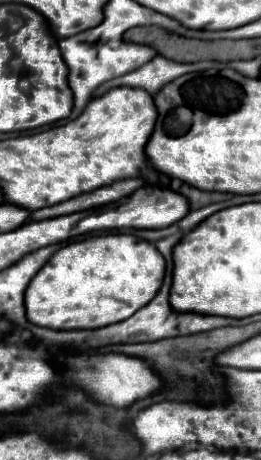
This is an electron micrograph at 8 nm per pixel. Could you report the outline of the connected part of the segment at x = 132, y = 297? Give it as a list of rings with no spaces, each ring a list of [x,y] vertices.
[[[104,235],[104,237],[90,237],[86,241],[70,243],[56,251],[48,265],[36,273],[24,293],[26,317],[30,323],[38,327],[48,327],[56,331],[72,331],[72,329],[98,329],[118,321],[132,317],[138,309],[142,309],[152,297],[158,293],[162,279],[164,279],[164,257],[158,249],[142,239],[132,235]]]

